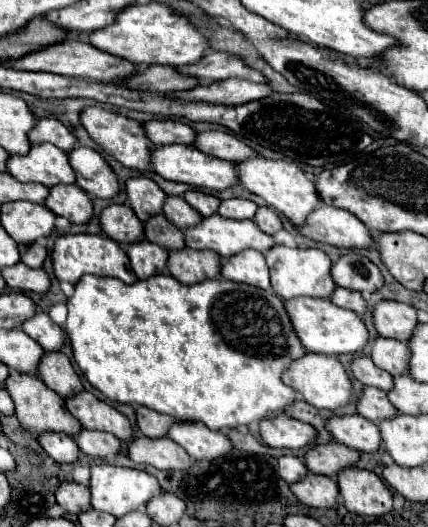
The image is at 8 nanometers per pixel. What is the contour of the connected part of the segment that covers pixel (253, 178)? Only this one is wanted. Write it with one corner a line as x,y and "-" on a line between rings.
254,155
254,157
248,157
248,159
236,163
236,177
242,187
246,187
250,193
262,197
270,207
278,209
292,223
302,223
302,219
306,219
306,215
322,203
314,191
312,181
292,160
264,159
262,155

